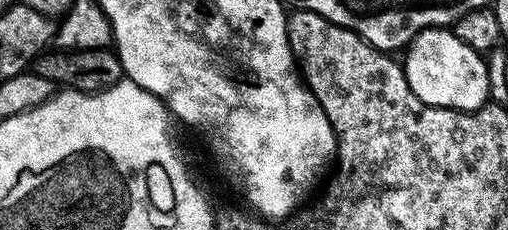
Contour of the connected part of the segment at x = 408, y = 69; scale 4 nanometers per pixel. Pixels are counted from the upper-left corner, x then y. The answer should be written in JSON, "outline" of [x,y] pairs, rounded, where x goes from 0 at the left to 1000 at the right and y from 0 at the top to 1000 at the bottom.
{"outline":[[[848,122],[844,130],[829,130],[825,148],[807,178],[797,204],[795,239],[799,235],[799,270],[795,265],[795,309],[799,317],[799,343],[803,348],[803,383],[827,430],[839,461],[864,461],[876,478],[913,478],[929,483],[941,478],[953,457],[959,457],[965,426],[965,370],[961,365],[961,322],[957,313],[957,252],[947,230],[929,209],[921,209],[921,191],[913,191],[913,174],[898,174],[892,126],[886,122]]]}

